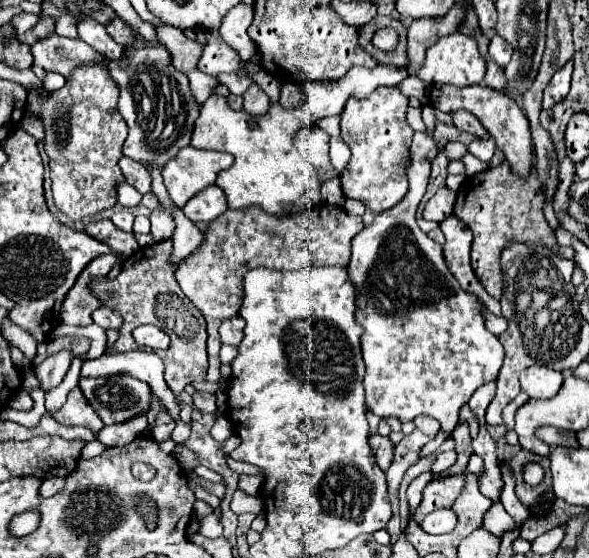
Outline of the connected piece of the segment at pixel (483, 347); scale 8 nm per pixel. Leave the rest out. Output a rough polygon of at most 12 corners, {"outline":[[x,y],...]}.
{"outline":[[409,193],[353,239],[367,411],[435,417],[497,379],[503,345]]}

